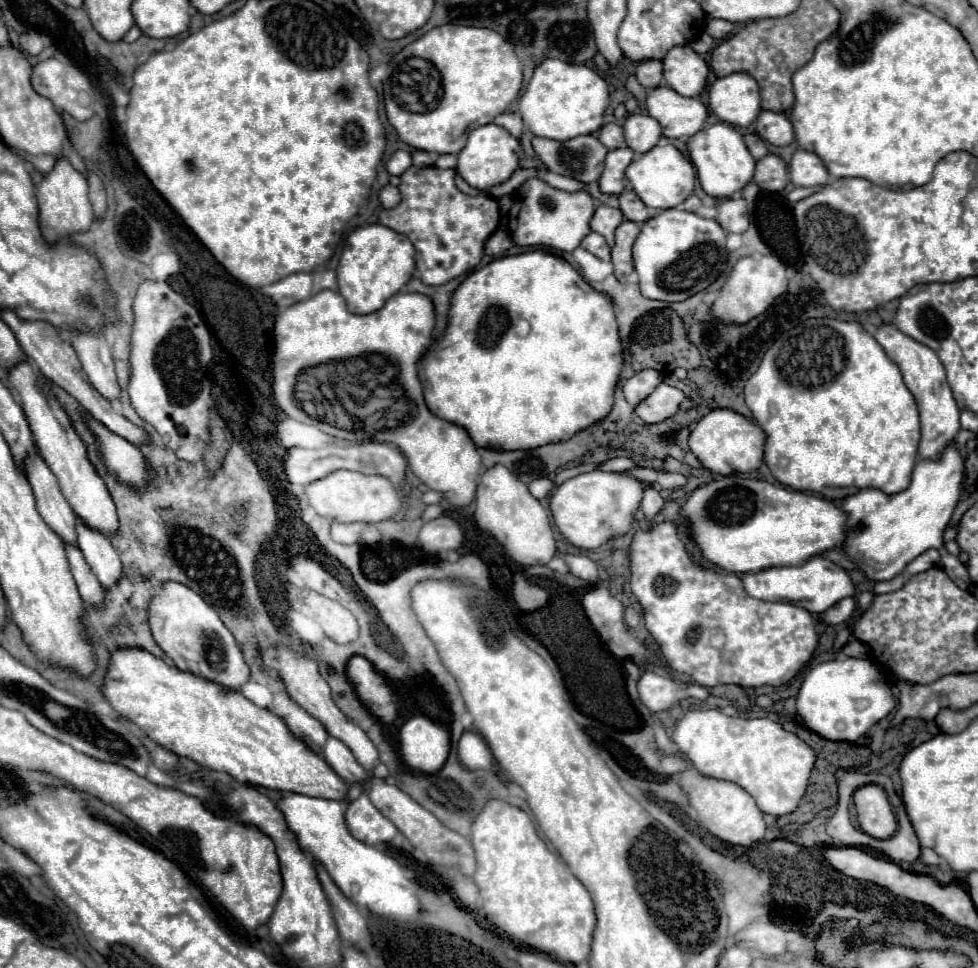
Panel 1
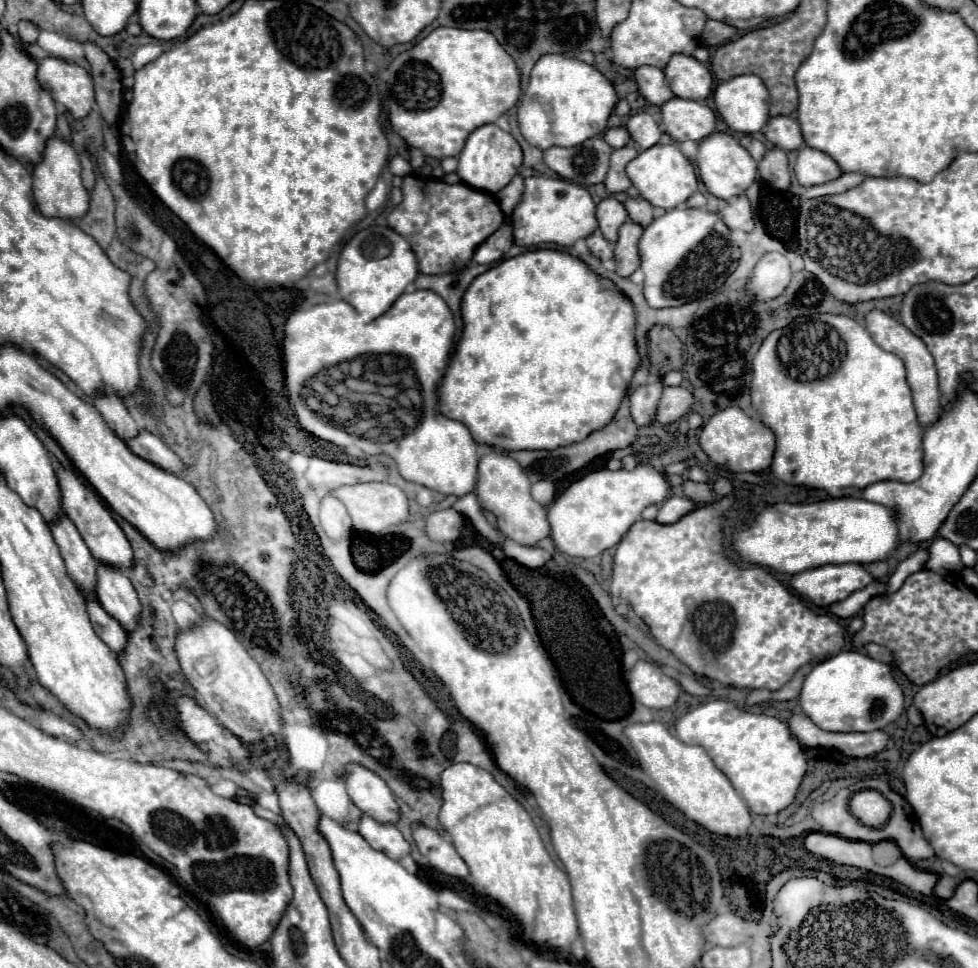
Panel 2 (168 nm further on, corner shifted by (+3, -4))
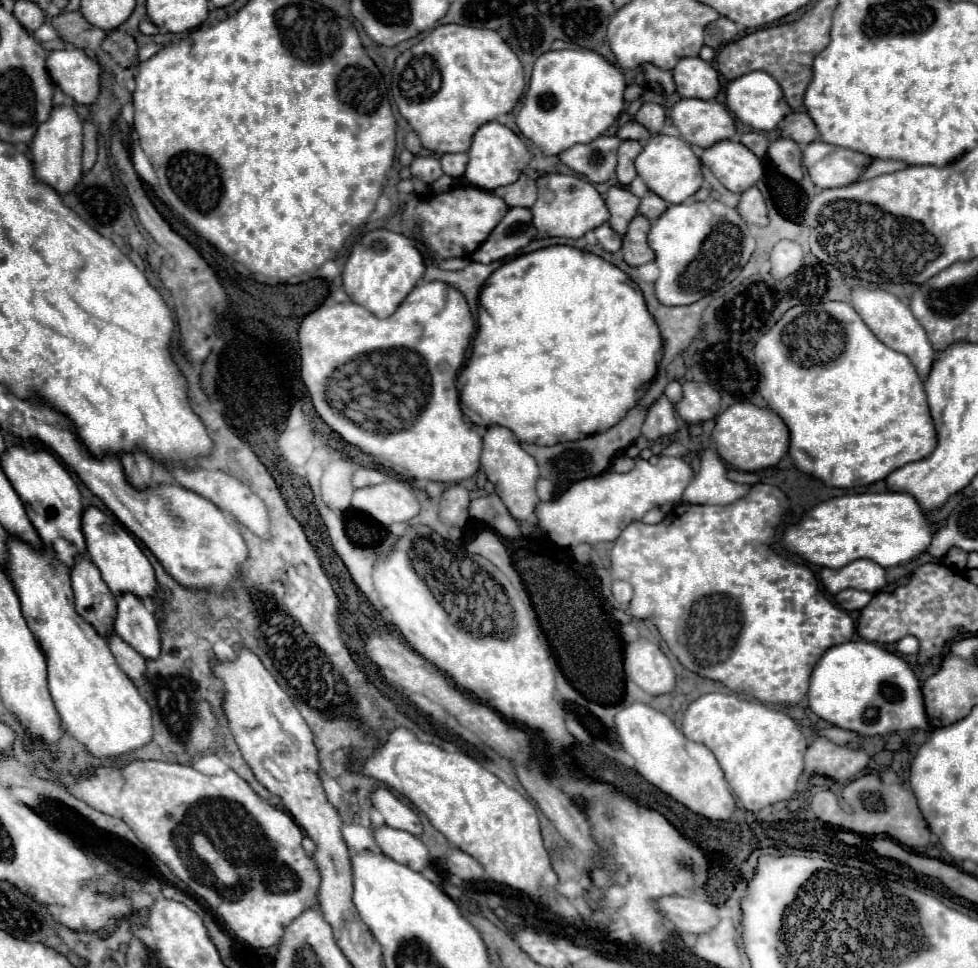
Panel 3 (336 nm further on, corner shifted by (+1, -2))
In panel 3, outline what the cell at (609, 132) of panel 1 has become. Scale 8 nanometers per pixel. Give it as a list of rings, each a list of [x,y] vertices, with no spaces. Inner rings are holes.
[[[629,121],[629,123],[625,123],[623,127],[619,127],[617,137],[619,137],[621,141],[625,141],[625,139],[633,139],[633,141],[647,141],[647,139],[651,137],[651,133],[649,133],[643,125],[639,125],[639,123],[635,123],[635,121]]]

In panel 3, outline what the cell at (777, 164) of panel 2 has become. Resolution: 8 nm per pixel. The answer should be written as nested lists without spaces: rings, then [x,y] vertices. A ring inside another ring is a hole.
[[[777,139],[769,145],[769,159],[779,169],[779,173],[787,175],[793,181],[801,181],[801,149],[791,139]]]

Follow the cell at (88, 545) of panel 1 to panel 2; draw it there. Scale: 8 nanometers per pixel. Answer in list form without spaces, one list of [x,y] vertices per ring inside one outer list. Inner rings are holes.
[[[99,565],[97,575],[99,603],[127,633],[131,633],[141,617],[141,603],[131,581],[119,569],[109,565]]]

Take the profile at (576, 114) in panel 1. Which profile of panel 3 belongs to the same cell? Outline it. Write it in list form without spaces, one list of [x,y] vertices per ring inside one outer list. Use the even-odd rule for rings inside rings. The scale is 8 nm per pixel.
[[[547,51],[533,65],[529,91],[517,115],[519,131],[545,155],[559,155],[571,145],[591,143],[621,115],[623,91],[621,71],[595,51]]]

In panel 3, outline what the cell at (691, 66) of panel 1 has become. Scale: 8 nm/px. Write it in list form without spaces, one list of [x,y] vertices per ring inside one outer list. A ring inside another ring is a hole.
[[[699,57],[679,59],[679,63],[673,69],[673,79],[681,97],[713,99],[719,93],[717,71]]]

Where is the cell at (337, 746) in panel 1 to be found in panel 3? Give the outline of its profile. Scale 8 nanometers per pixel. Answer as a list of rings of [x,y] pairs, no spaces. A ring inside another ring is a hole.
[[[377,787],[371,793],[371,803],[373,807],[383,815],[385,823],[393,829],[409,831],[413,835],[421,833],[421,821],[415,811],[411,811],[403,801],[399,801],[391,789],[387,787]]]

